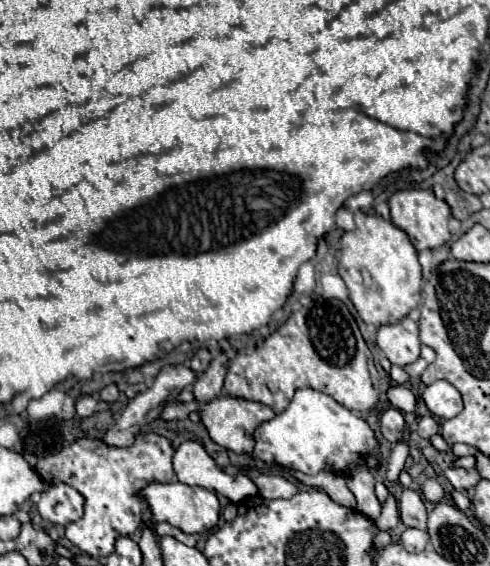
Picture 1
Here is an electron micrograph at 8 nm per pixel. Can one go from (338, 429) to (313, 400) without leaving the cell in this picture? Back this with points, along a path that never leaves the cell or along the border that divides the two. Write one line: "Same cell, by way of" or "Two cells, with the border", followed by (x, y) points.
Same cell, by way of (323, 416)

